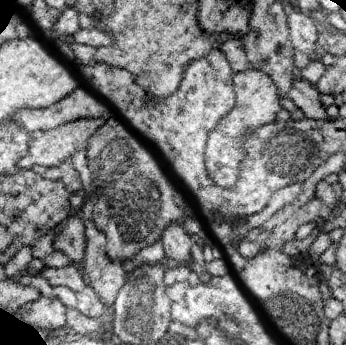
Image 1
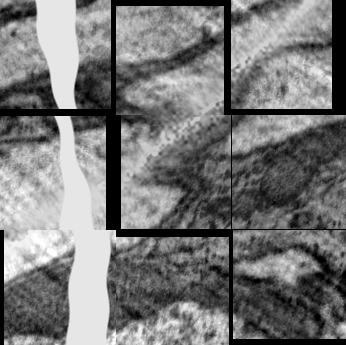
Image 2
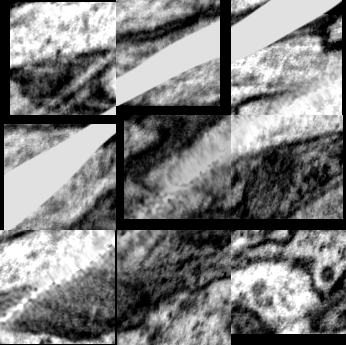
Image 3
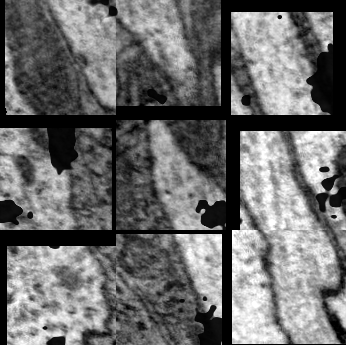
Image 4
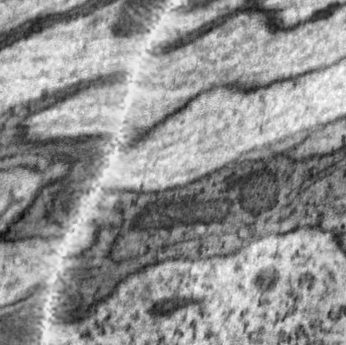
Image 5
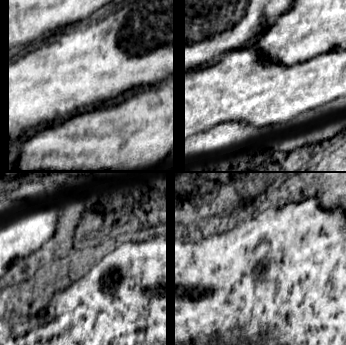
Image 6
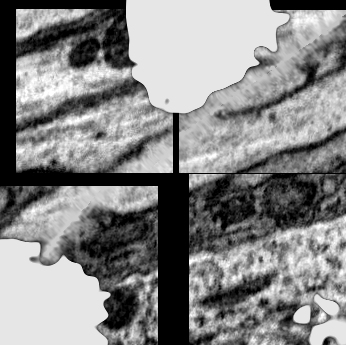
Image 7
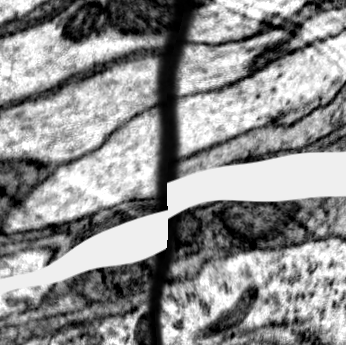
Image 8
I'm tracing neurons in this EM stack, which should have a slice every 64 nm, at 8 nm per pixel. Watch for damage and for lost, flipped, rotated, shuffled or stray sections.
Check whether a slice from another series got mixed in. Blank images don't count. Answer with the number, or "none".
1

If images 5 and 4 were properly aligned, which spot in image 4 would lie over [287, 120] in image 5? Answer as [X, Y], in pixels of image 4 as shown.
[212, 288]

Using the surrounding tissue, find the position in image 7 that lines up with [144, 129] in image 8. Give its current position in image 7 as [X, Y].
[132, 162]

